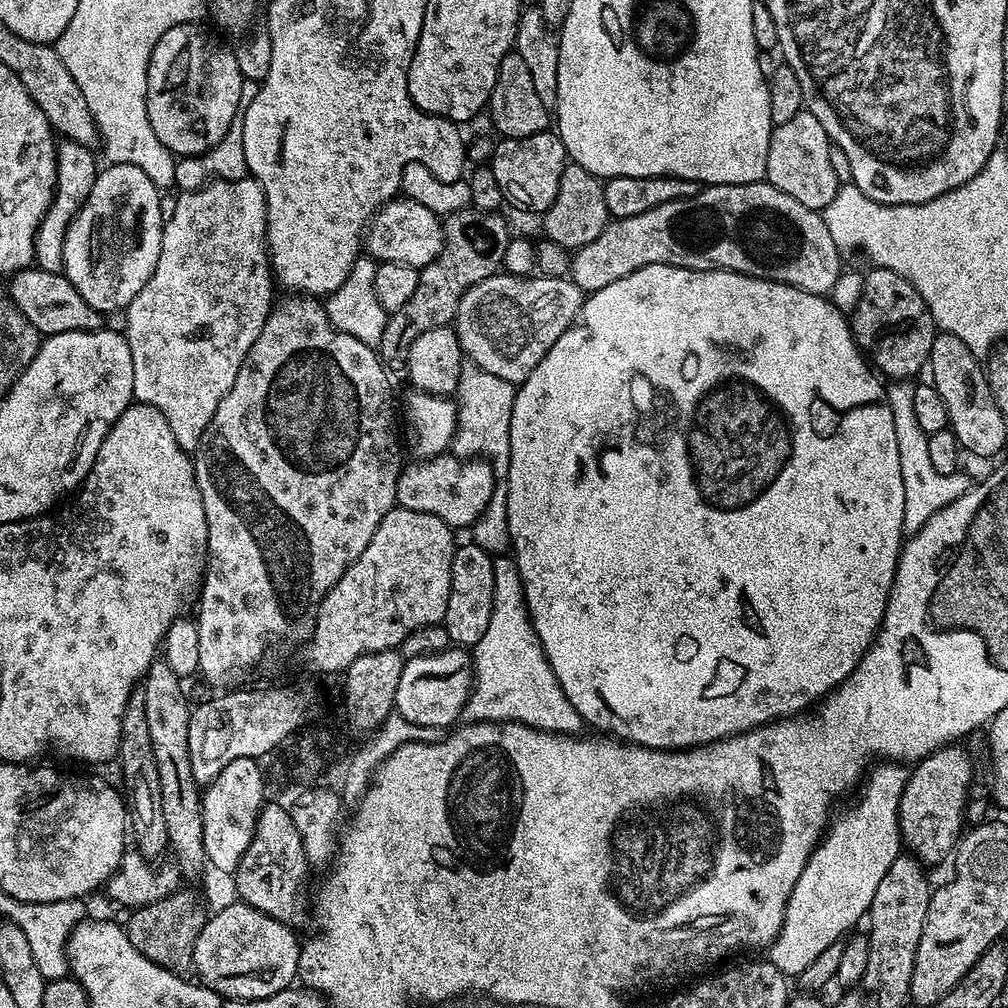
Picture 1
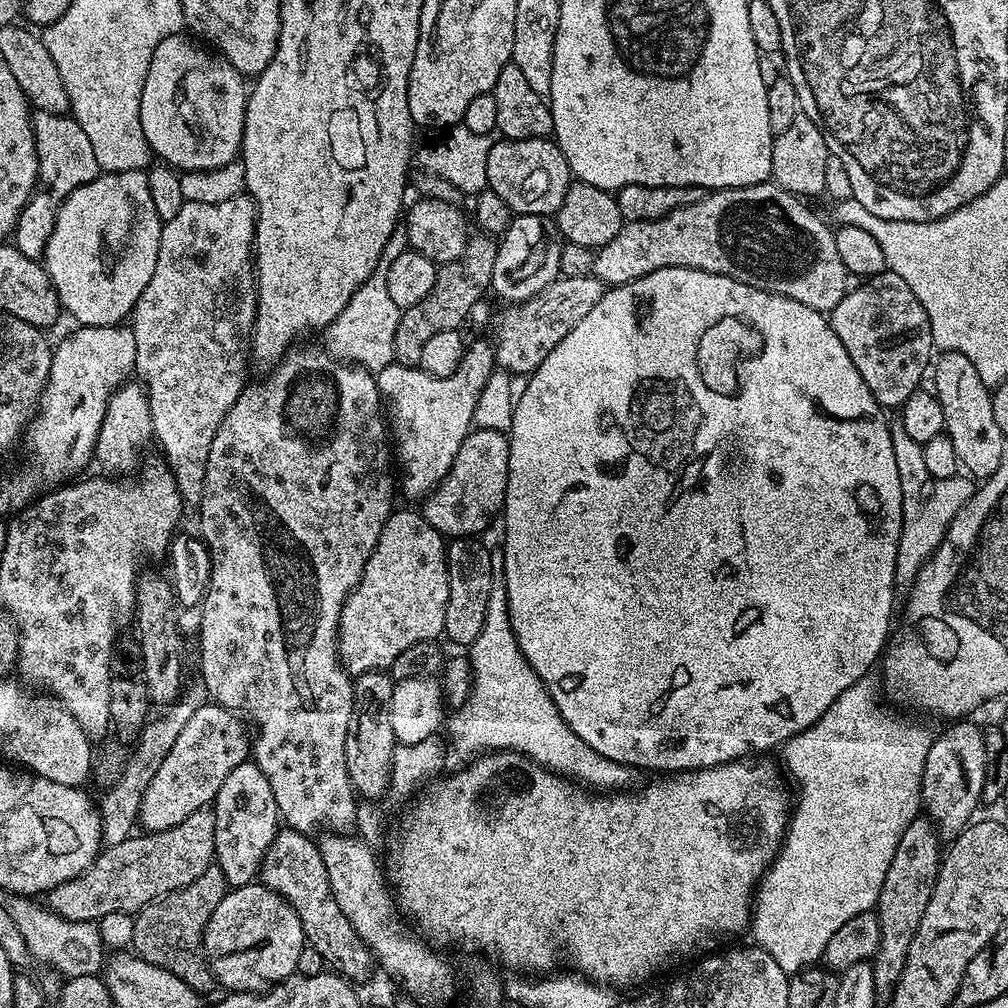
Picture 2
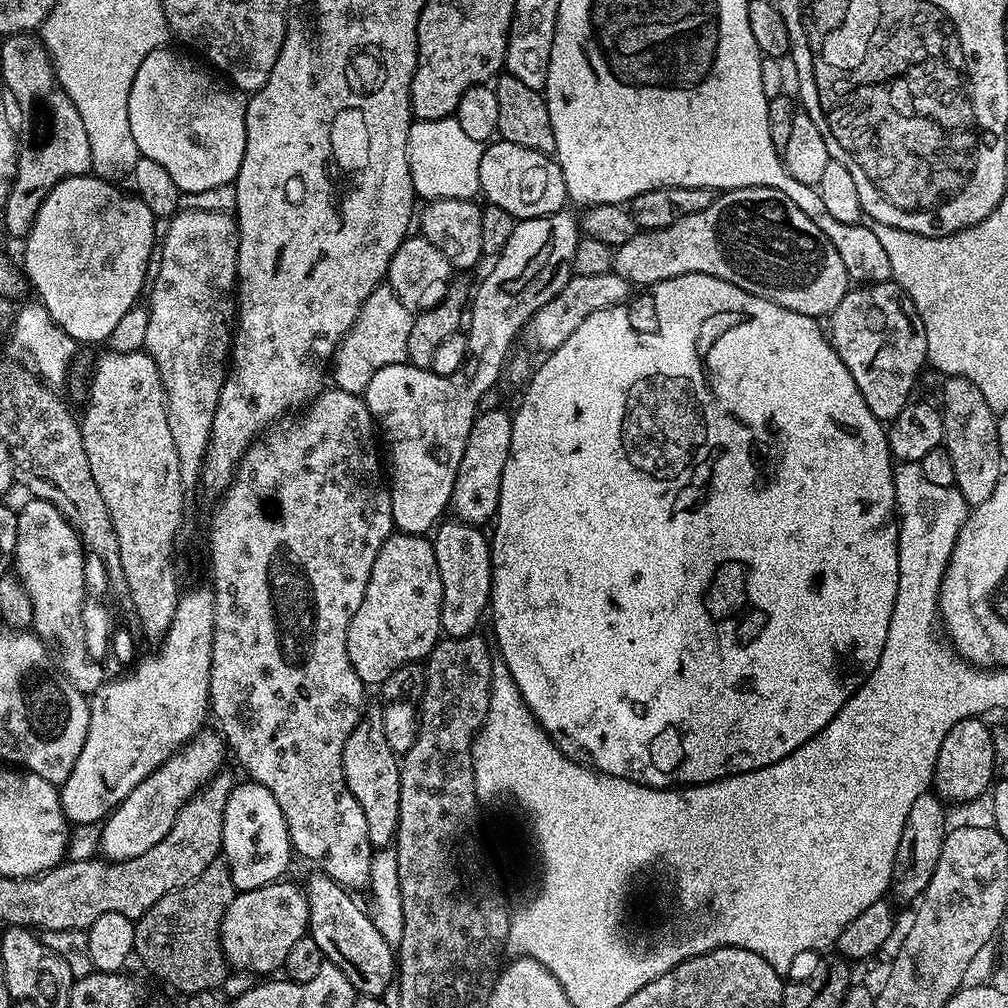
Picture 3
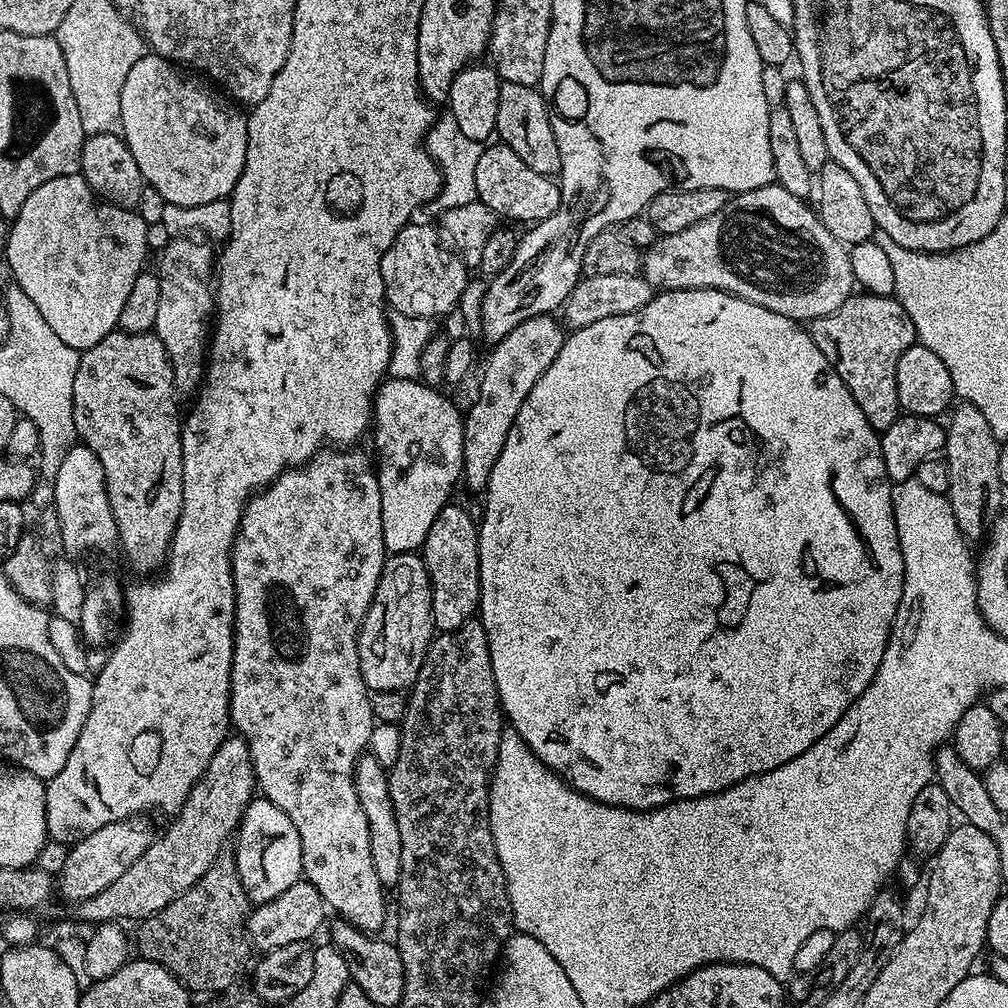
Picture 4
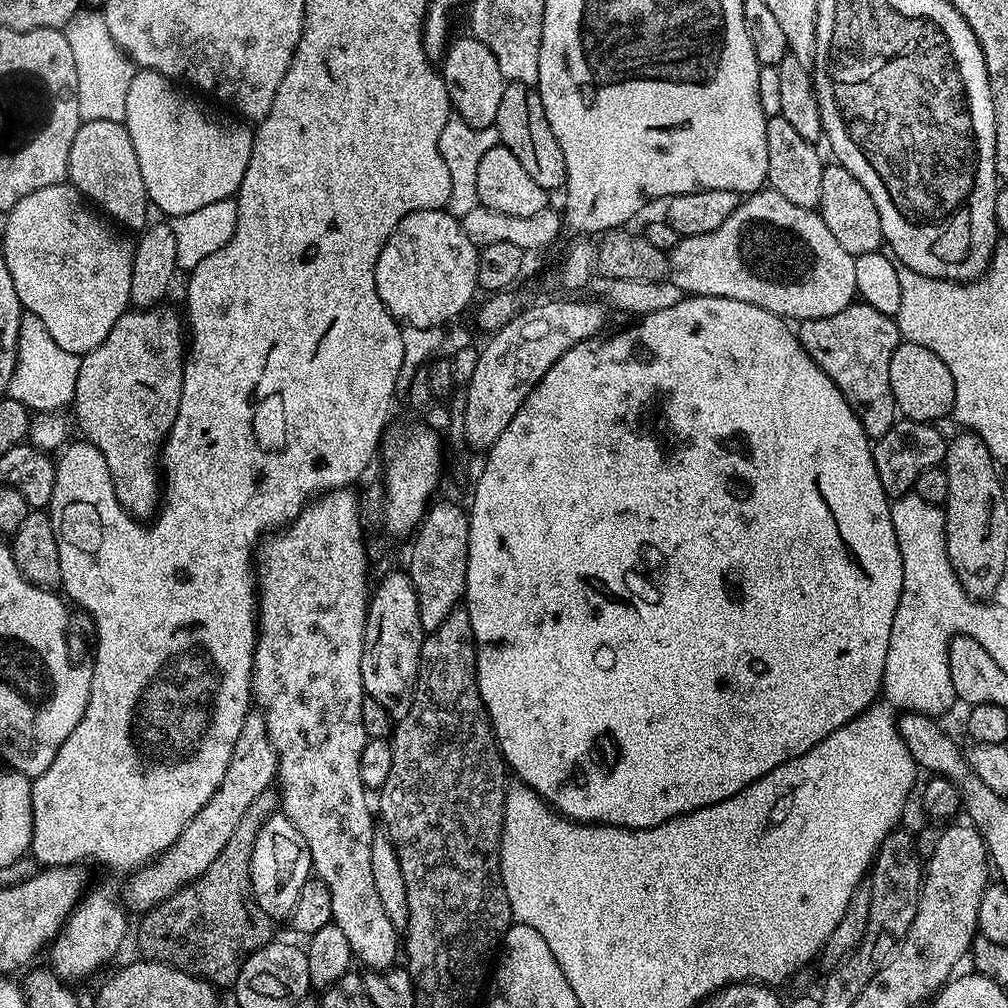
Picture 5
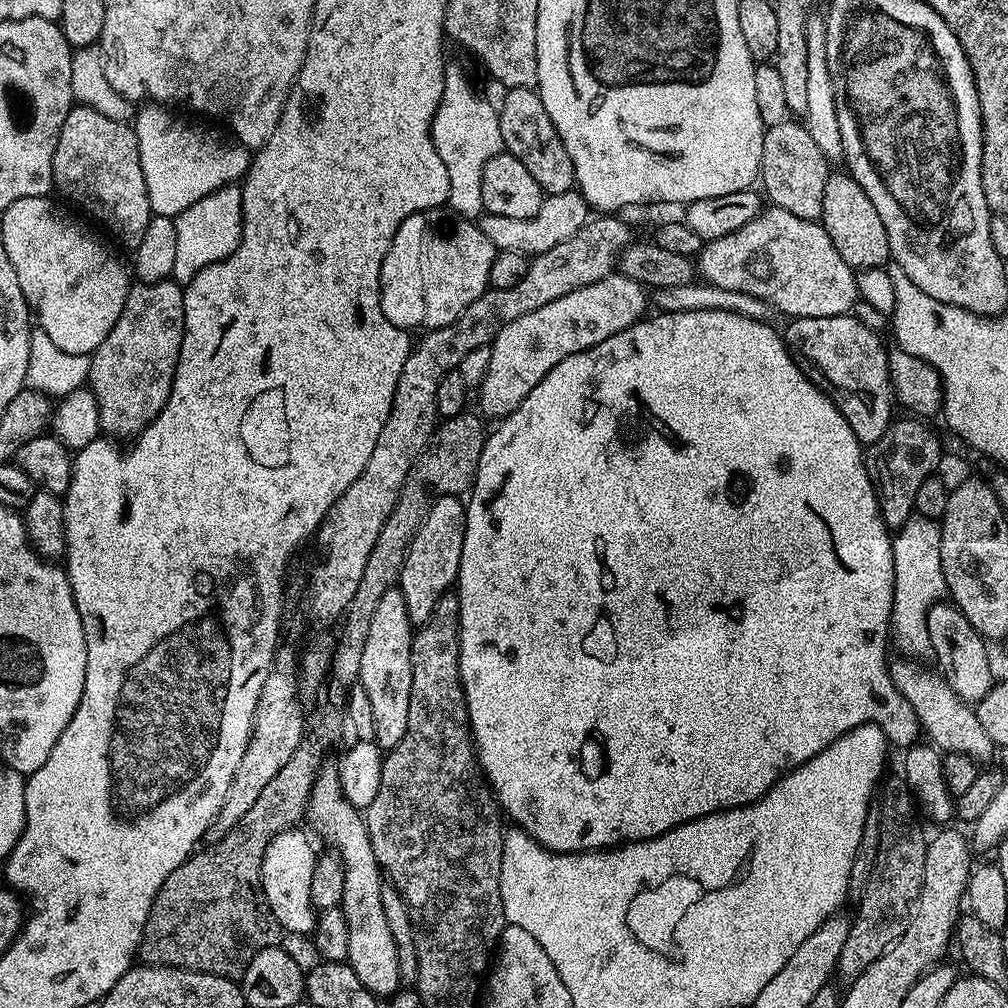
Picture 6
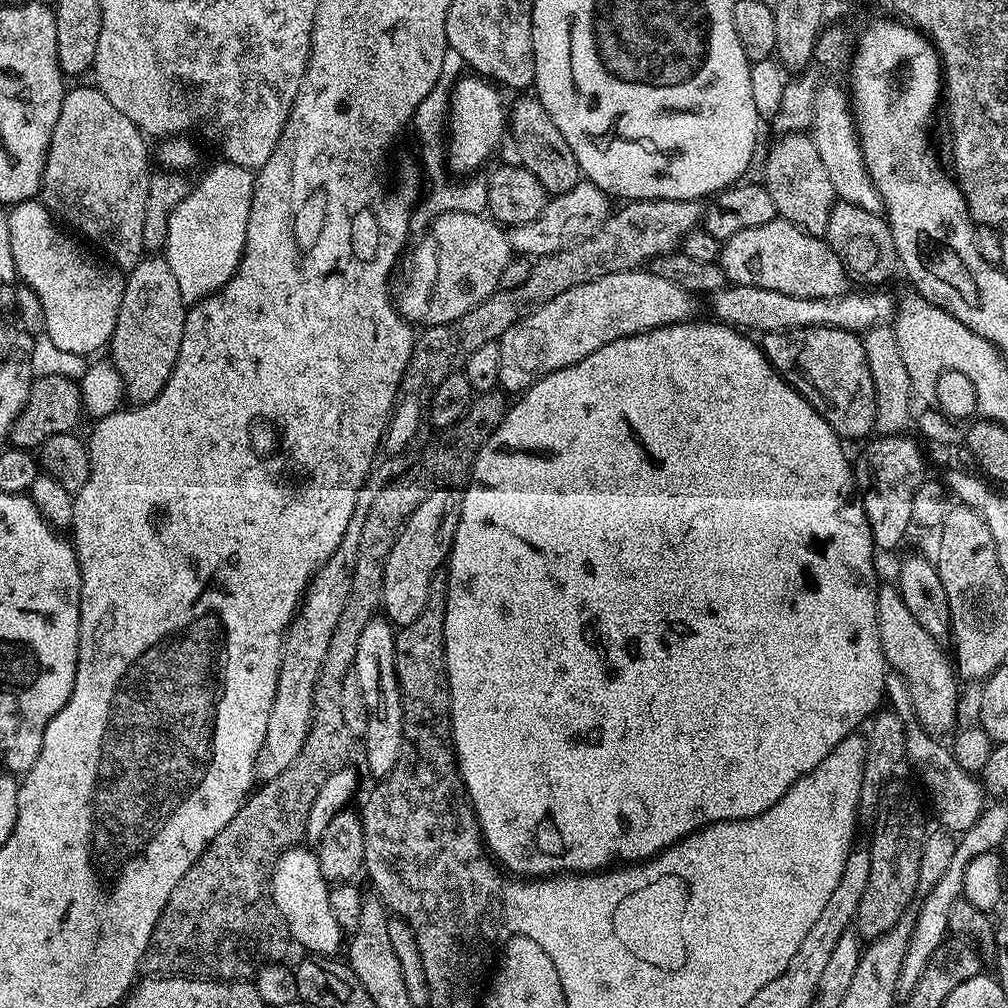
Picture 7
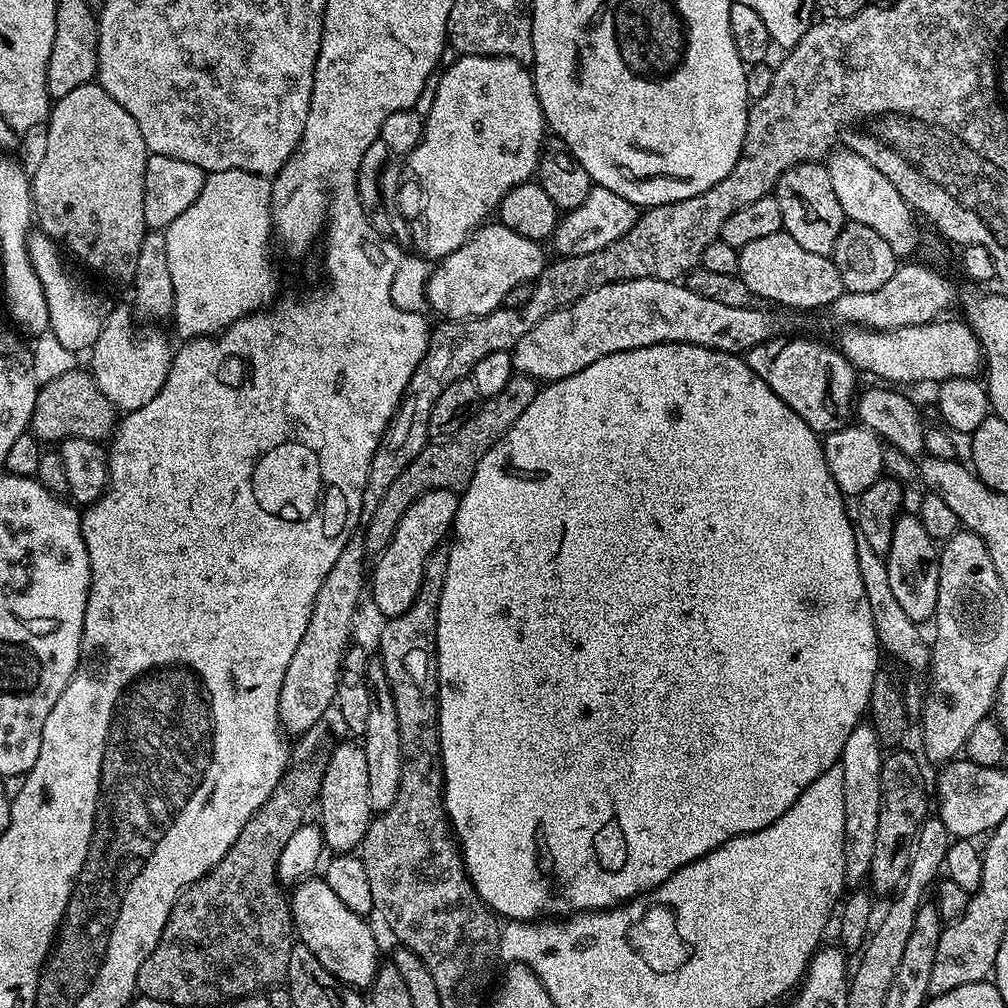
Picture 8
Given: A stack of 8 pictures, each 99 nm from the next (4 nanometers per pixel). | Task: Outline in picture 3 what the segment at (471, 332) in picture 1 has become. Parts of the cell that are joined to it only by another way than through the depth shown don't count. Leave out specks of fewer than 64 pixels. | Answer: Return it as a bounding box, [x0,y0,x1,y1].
[526,272,630,354]

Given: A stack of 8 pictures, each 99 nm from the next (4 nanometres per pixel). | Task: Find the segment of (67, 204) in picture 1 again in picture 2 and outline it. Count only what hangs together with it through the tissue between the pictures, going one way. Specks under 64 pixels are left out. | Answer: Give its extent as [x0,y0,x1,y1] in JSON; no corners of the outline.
[14,111,101,261]

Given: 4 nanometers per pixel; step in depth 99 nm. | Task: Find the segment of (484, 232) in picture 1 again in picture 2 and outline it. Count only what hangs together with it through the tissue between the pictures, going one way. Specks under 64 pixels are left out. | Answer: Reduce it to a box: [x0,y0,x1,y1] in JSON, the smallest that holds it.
[394,234,498,368]

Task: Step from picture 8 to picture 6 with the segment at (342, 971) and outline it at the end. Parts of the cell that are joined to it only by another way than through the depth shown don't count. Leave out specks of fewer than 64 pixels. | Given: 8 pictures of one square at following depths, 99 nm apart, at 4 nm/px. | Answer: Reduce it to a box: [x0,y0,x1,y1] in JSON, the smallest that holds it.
[260,830,318,933]

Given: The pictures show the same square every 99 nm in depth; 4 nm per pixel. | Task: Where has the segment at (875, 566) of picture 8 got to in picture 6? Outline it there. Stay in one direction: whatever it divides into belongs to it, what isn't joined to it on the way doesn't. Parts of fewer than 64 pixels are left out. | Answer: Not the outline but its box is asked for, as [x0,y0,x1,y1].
[888,658,996,762]

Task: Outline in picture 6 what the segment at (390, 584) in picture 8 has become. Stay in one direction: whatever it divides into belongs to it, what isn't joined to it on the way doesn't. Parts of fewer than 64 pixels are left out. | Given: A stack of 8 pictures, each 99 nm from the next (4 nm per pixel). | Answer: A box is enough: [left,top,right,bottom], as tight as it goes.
[398,496,467,626]

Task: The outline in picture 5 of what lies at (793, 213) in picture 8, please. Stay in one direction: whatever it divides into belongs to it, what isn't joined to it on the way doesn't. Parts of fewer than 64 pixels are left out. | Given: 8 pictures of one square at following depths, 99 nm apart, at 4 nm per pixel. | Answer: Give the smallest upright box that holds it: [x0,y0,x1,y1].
[764,116,825,209]

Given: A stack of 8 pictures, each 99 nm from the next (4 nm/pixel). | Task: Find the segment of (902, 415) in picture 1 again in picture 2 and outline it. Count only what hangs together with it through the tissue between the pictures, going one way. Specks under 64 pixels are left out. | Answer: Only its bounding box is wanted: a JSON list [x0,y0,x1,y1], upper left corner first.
[891,422,977,586]

